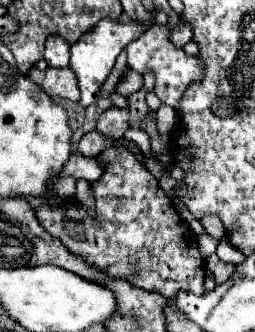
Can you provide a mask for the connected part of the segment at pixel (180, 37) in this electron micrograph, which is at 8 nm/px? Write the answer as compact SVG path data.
M181 22L171 33L171 41L176 48L183 48L188 42L192 40L192 26Z

